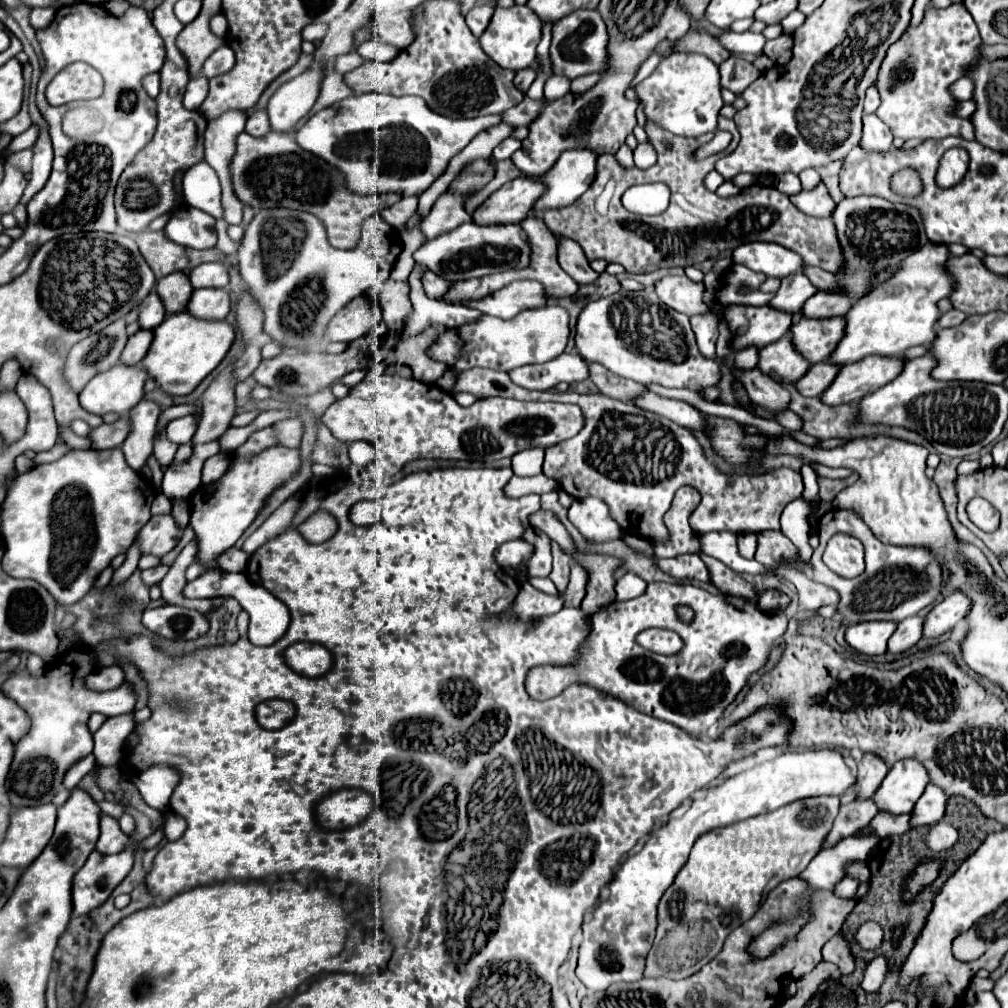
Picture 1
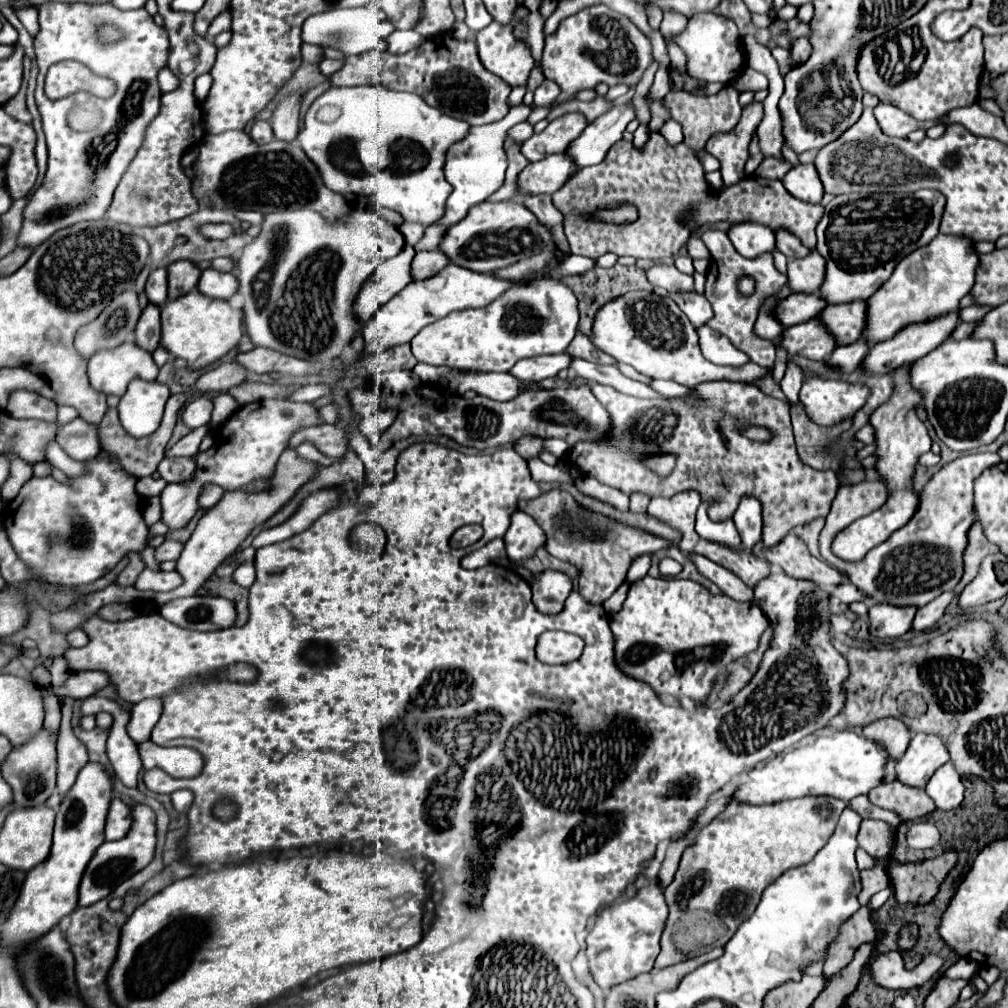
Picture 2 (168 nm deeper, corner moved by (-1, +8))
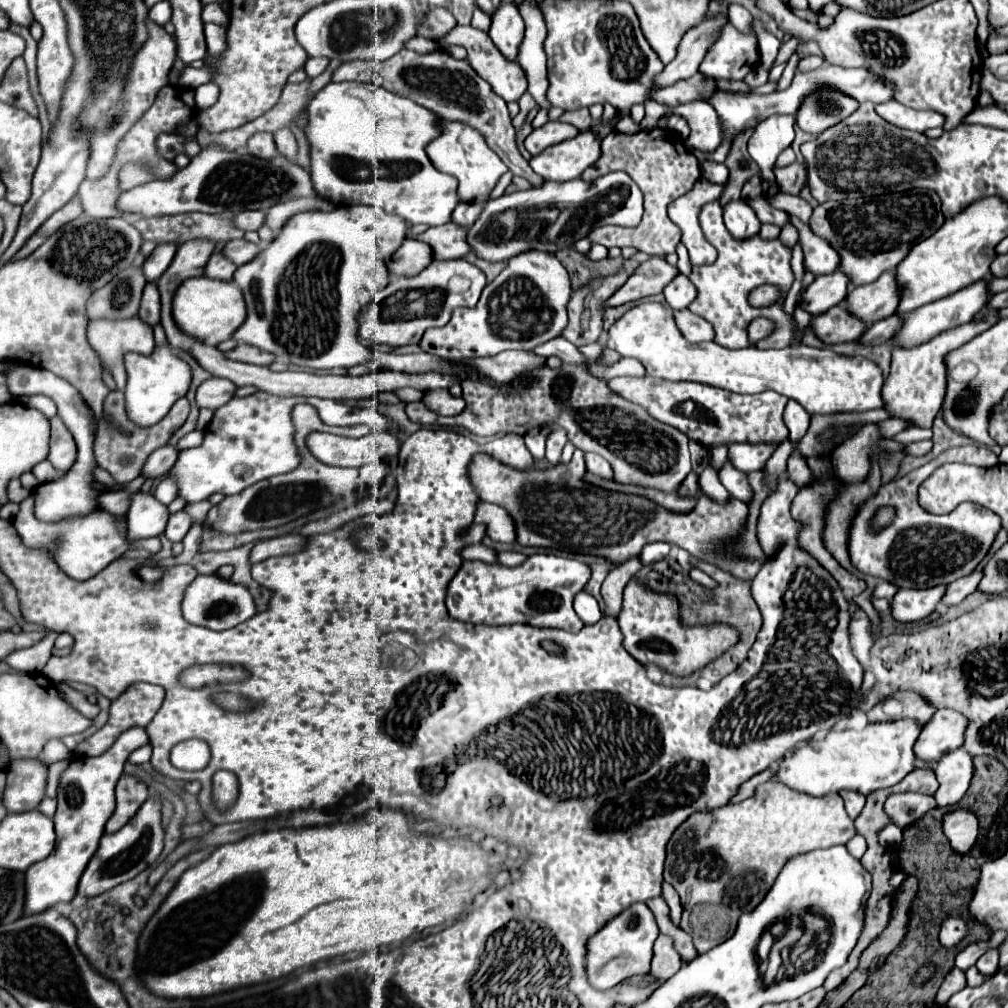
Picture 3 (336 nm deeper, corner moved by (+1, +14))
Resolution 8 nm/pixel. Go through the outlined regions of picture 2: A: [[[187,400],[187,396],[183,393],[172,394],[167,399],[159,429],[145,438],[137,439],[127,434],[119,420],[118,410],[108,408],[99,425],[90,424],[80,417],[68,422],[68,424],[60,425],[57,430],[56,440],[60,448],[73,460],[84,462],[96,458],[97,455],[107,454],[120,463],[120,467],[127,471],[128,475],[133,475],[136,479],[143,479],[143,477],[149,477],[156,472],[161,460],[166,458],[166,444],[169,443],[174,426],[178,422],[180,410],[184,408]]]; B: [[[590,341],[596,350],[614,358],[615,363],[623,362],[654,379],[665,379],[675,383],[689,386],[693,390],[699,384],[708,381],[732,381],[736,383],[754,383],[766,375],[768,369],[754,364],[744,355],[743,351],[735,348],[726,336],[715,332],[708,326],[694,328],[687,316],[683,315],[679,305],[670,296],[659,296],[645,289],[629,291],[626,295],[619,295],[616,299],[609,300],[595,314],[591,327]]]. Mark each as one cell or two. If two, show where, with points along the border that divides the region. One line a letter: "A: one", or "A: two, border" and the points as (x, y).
A: two, border (98, 425), (99, 450), (101, 453)
B: two, border (696, 328), (700, 351), (713, 363), (737, 366), (750, 362)

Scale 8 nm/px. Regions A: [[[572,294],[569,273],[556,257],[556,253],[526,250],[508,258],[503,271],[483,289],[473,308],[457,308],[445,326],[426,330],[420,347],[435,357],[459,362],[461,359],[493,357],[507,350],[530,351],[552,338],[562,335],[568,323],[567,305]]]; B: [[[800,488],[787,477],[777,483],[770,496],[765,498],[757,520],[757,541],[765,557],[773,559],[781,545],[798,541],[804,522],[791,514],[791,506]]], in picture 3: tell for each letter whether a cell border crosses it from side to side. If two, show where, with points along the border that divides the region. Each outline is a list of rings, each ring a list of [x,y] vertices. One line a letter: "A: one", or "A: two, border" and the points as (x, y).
A: one
B: one

